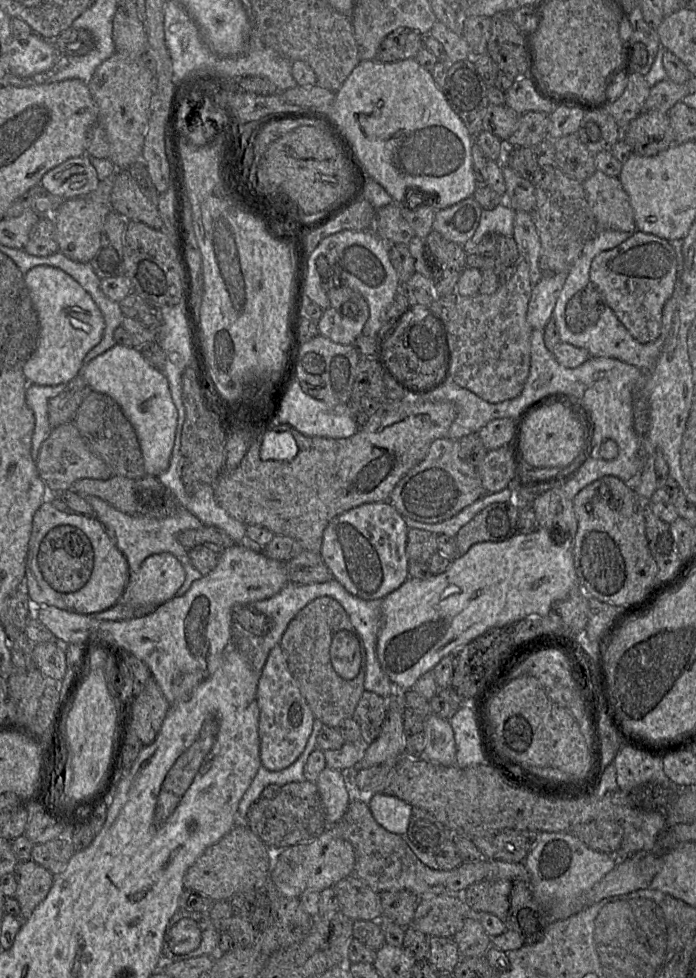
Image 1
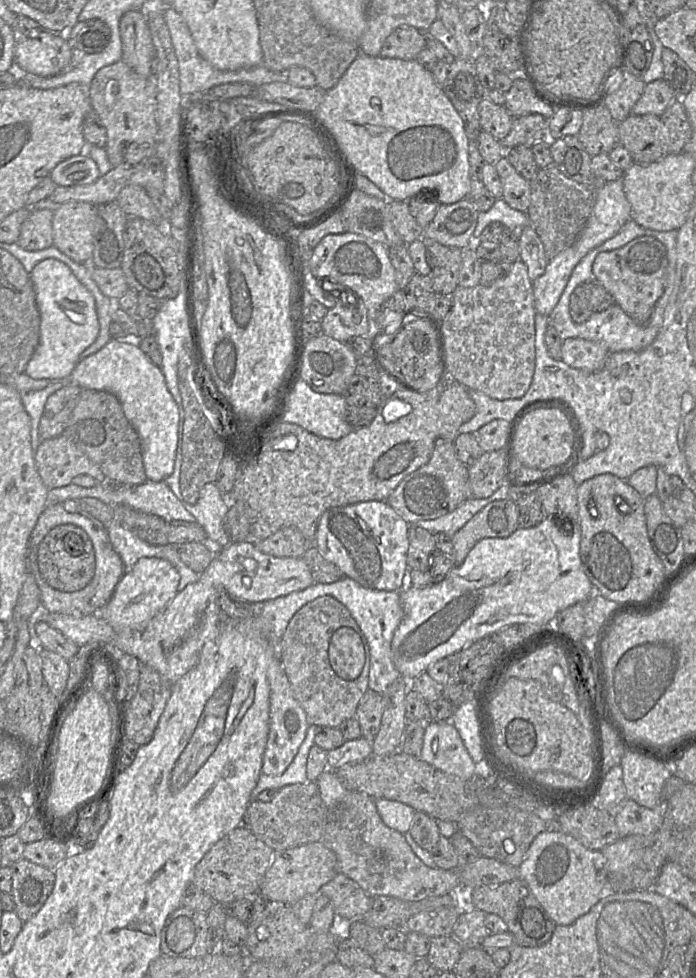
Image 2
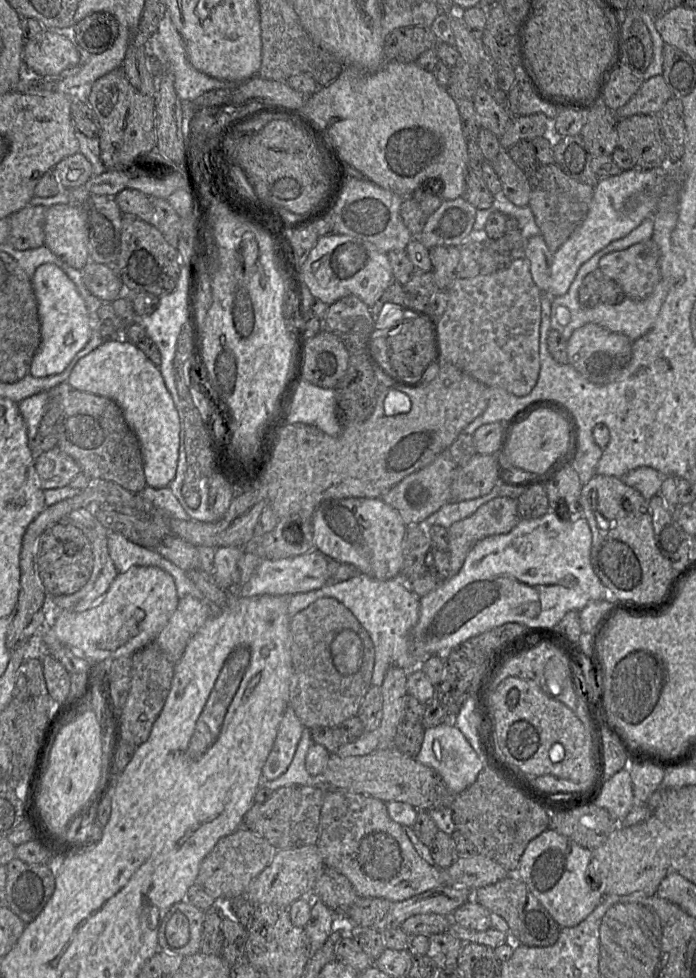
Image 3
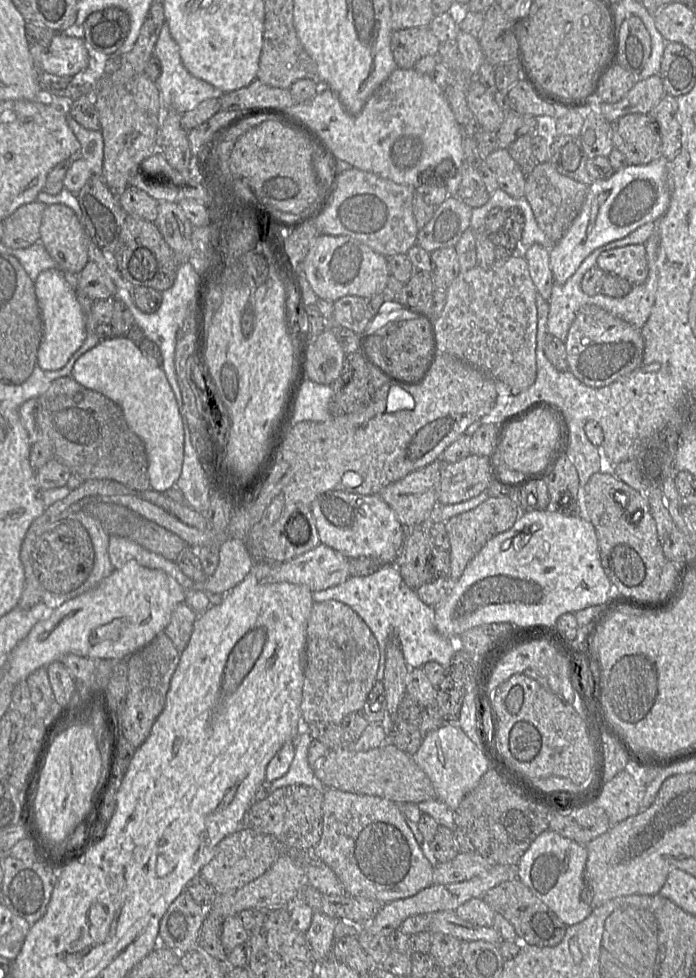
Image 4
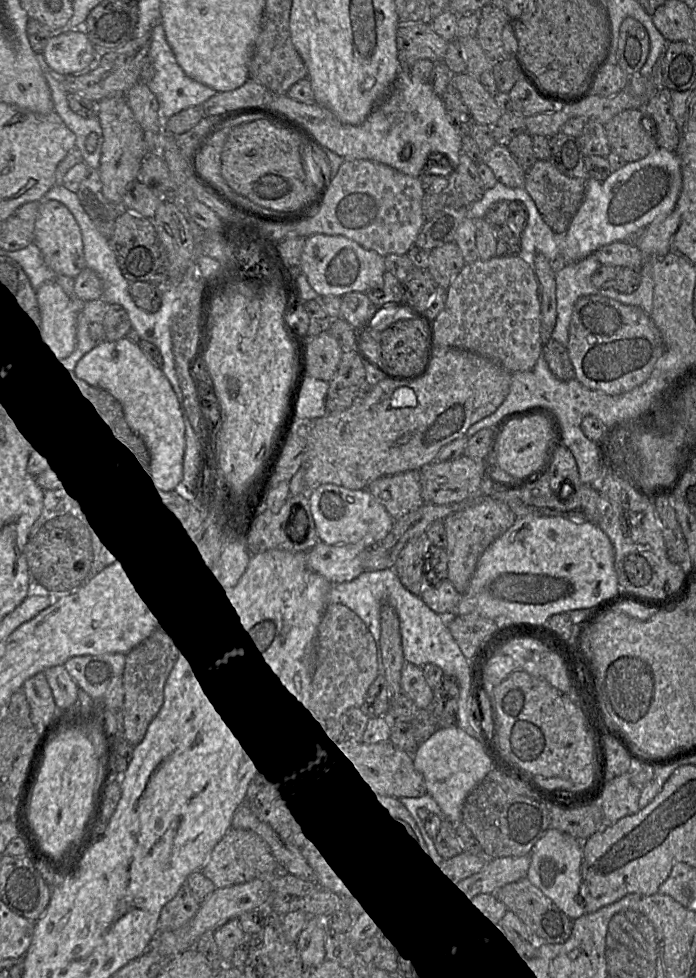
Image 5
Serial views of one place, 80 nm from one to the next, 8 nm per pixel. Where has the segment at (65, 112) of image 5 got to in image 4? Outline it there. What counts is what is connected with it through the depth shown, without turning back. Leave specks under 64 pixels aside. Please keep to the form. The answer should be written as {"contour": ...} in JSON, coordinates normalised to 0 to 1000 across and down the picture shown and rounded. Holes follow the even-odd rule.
{"contour":[[[98,104],[95,105],[96,125],[115,146],[112,161],[119,162],[131,177],[138,180],[148,178],[149,143],[144,133],[126,133],[112,127],[101,118]]]}

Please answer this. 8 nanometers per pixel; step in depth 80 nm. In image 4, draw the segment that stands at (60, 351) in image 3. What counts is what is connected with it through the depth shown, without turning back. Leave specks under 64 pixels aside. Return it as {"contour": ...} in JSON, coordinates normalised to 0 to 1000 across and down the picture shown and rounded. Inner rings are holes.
{"contour":[[[86,275],[59,278],[50,287],[50,300],[60,327],[60,347],[53,361],[53,373],[63,379],[91,376],[103,363],[118,354],[124,346],[122,323],[111,308],[108,298],[99,292]]]}

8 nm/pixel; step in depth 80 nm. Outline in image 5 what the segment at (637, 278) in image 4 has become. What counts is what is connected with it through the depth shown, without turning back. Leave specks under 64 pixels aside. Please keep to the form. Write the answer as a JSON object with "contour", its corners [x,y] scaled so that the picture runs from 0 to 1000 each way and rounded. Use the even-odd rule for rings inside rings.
{"contour":[[[881,247],[853,258],[864,271],[904,273],[921,276],[924,264],[918,254],[908,247]]]}

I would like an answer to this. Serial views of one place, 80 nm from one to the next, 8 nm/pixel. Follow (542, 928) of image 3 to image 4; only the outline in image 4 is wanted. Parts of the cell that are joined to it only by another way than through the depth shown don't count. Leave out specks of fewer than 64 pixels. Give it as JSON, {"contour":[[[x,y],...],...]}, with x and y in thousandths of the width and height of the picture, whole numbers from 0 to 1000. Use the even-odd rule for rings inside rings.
{"contour":[[[743,897],[721,902],[701,910],[693,919],[711,934],[720,935],[734,944],[741,953],[743,962],[749,965],[799,967],[812,957],[816,947]]]}

